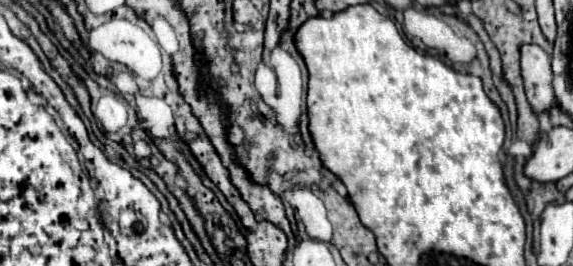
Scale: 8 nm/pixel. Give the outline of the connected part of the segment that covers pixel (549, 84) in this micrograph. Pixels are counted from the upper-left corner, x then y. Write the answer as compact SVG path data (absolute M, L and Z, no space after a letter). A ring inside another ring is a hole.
M537 45L521 47L521 75L525 81L527 101L535 113L549 113L549 109L557 105L553 93L553 71L551 71L551 55L545 53Z

